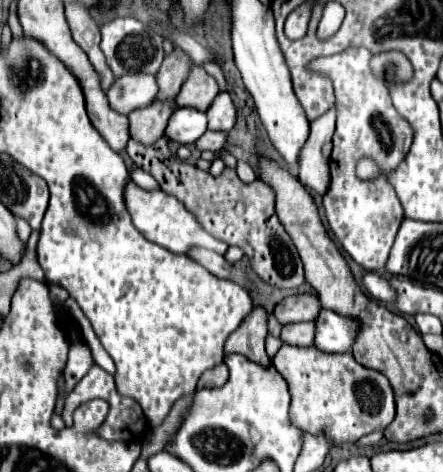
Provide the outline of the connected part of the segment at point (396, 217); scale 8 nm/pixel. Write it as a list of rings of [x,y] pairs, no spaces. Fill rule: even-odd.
[[[350,47],[338,55],[316,59],[310,69],[328,73],[336,91],[336,131],[334,131],[334,151],[330,157],[330,187],[324,195],[326,219],[340,241],[342,249],[364,269],[380,271],[386,267],[394,237],[404,221],[404,209],[388,181],[388,173],[396,171],[400,161],[404,161],[410,143],[412,129],[396,113],[388,87],[376,81],[370,73],[370,51],[364,47]],[[370,157],[378,165],[380,173],[374,179],[362,181],[356,175],[356,165],[360,159]]]

